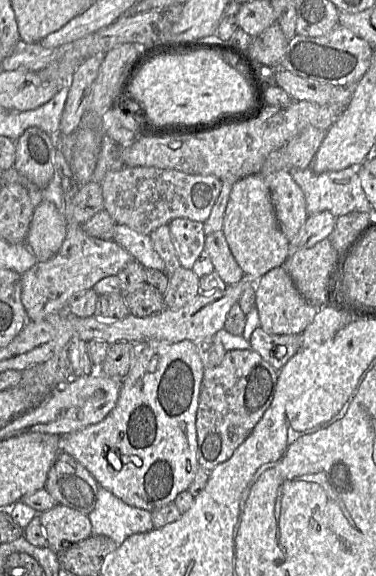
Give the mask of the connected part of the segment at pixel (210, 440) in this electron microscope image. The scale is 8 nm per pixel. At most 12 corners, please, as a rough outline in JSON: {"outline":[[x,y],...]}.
{"outline":[[251,349],[204,370],[197,460],[231,458],[270,406],[278,371]]}

